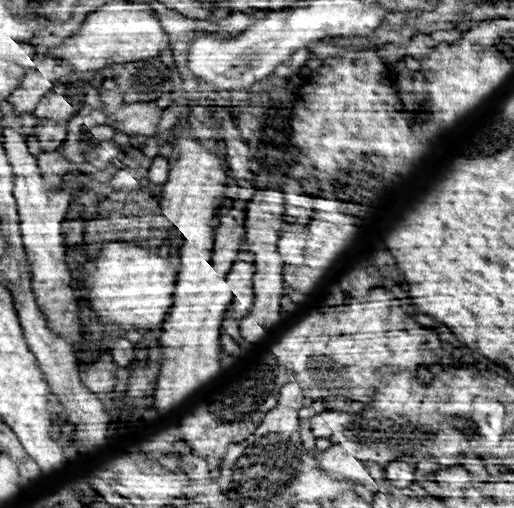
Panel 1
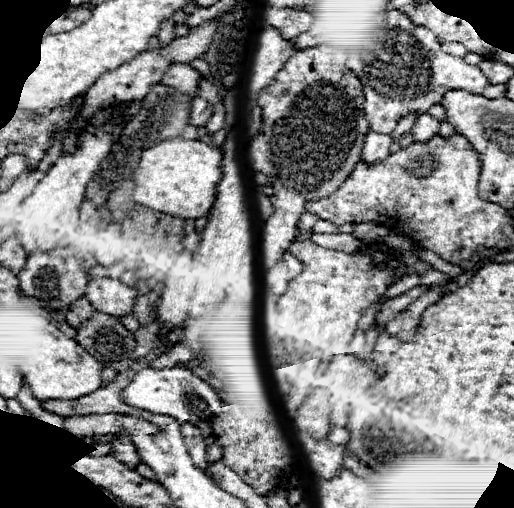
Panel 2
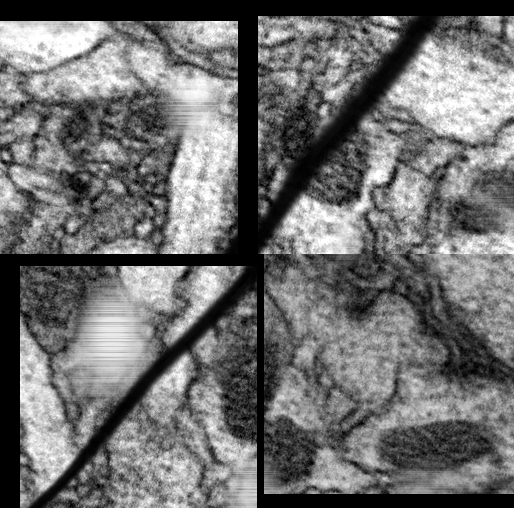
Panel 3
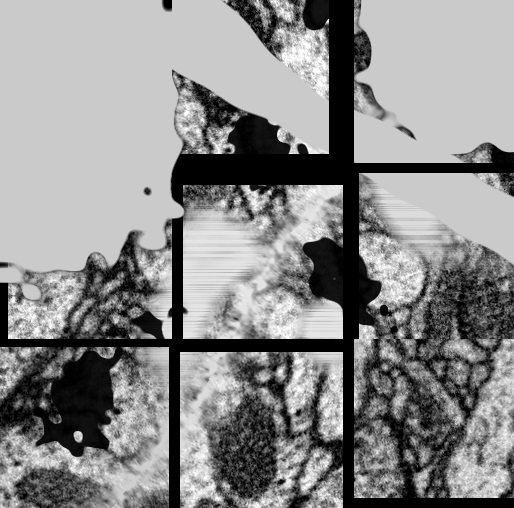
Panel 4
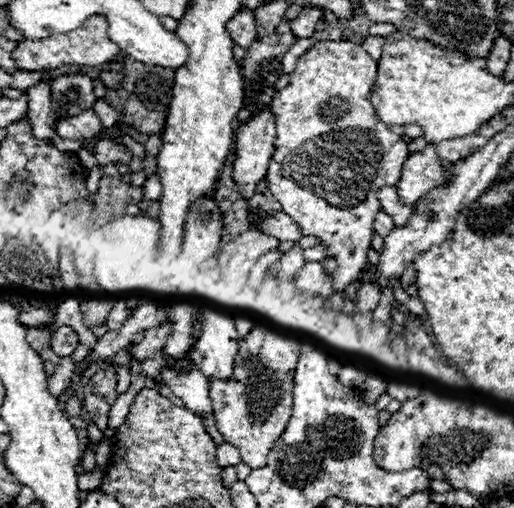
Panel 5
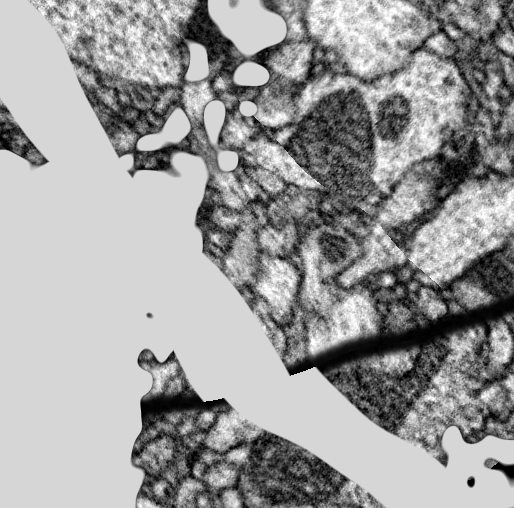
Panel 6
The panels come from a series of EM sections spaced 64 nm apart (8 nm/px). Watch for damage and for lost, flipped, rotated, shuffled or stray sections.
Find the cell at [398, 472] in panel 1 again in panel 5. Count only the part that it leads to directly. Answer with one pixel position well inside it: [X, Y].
[417, 505]

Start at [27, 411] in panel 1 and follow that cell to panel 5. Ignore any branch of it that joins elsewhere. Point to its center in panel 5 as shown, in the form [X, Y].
[44, 449]

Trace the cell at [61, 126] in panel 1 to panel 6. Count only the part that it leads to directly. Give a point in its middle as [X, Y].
[414, 399]

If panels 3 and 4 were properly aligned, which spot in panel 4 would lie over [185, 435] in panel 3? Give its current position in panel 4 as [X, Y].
[318, 486]

